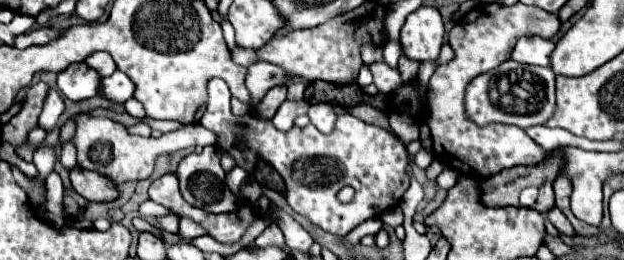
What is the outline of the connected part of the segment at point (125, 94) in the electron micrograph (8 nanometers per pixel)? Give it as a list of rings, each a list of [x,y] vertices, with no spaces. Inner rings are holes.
[[[115,69],[113,75],[103,77],[101,85],[103,85],[103,97],[115,105],[123,105],[135,93],[133,81],[119,69]]]

